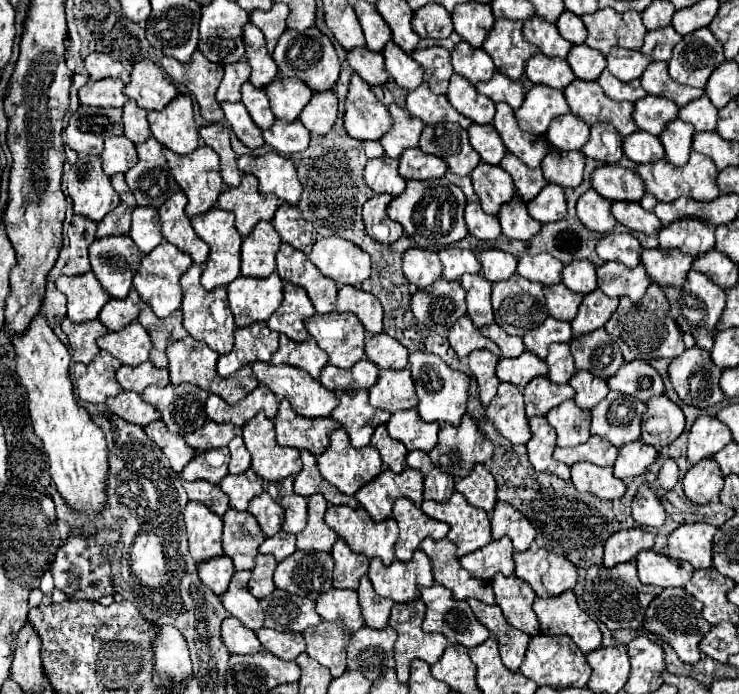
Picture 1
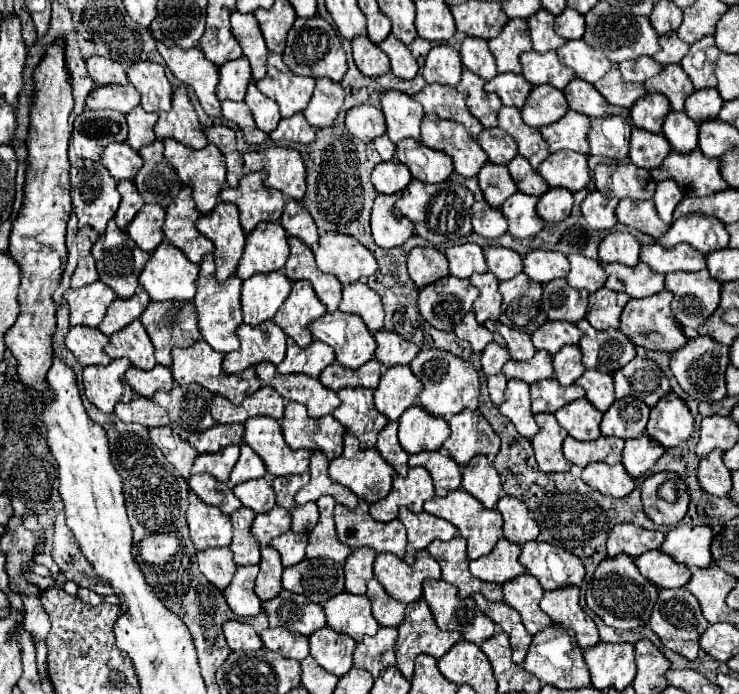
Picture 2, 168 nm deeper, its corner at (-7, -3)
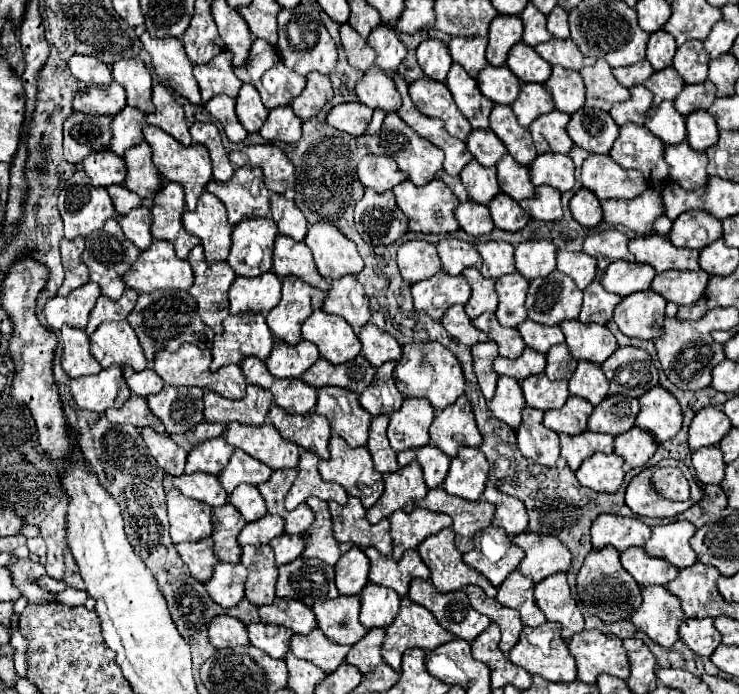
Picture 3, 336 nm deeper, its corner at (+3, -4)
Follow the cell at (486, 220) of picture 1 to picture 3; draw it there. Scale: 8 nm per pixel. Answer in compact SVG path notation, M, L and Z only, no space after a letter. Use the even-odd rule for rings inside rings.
M473 200L459 204L455 210L455 218L457 218L459 226L471 236L487 236L495 228L489 208L483 204L477 204Z

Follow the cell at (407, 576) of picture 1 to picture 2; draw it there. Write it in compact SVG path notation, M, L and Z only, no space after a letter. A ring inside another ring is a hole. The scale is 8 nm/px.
M425 549L417 553L413 565L407 565L395 555L381 553L375 559L375 579L397 601L413 603L423 595L421 583L425 579L441 579L441 569L439 563Z

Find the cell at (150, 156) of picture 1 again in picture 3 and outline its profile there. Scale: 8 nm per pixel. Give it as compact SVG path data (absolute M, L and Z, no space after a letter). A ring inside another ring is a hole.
M141 142L133 148L129 148L123 156L125 166L127 166L127 178L125 186L139 194L143 200L153 200L159 186L161 186L161 176L157 168L151 162L151 150L147 142Z

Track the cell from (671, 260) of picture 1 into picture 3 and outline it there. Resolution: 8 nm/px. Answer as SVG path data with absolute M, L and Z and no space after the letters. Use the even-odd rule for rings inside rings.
M647 234L637 236L629 242L631 254L637 262L651 264L657 272L665 270L699 270L699 252L689 248L675 248L669 242L669 236Z

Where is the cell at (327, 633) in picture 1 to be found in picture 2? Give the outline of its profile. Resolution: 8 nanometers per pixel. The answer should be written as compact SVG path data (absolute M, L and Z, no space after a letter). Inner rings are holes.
M323 627L309 635L311 657L329 673L343 677L353 667L353 649L355 641L347 635Z

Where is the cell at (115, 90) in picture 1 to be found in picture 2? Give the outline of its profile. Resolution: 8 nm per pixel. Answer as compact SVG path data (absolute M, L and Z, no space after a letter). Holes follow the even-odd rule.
M101 85L87 97L89 109L113 109L121 113L129 113L139 105L139 91L131 85Z

